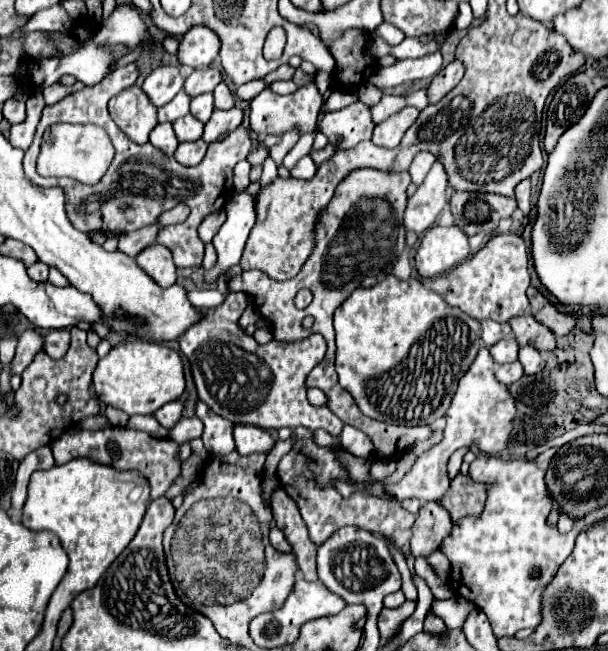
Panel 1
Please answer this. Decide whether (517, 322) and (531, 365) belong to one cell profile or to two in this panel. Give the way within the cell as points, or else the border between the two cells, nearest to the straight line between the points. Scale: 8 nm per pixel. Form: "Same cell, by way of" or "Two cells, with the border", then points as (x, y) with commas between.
Two cells, with the border (520, 346), (531, 345), (532, 347), (534, 347), (534, 349), (537, 349), (538, 351), (540, 351), (540, 353), (543, 353), (545, 355)

